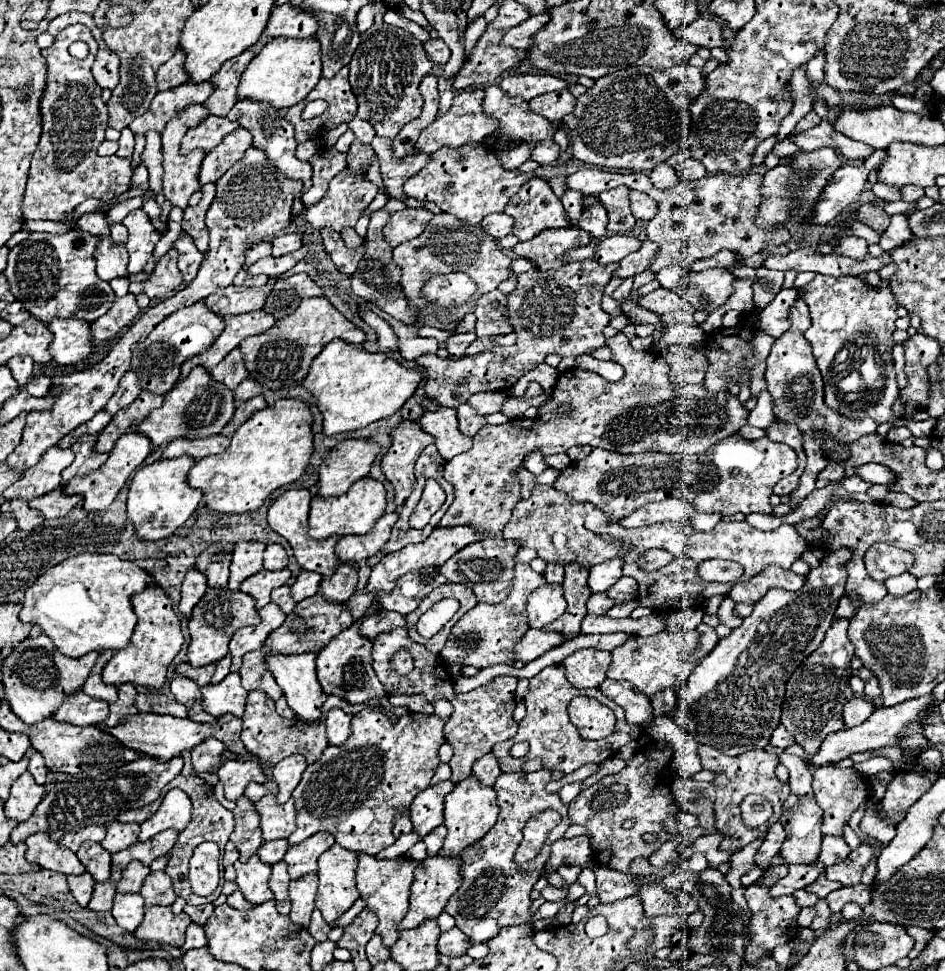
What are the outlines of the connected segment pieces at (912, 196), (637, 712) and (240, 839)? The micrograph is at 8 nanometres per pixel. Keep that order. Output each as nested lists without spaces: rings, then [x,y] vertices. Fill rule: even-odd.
[[[913,184],[903,186],[899,192],[901,192],[901,200],[905,202],[915,202],[915,200],[921,198],[921,188],[917,188],[917,186],[913,186]]]
[[[607,678],[607,680],[603,680],[599,690],[625,710],[627,720],[631,724],[641,726],[643,722],[653,718],[649,698],[643,692],[635,690],[629,682],[625,682],[625,680],[609,680]]]
[[[241,796],[237,800],[233,814],[235,814],[235,830],[231,832],[231,842],[237,846],[241,860],[247,862],[249,856],[253,856],[265,842],[259,828],[259,814],[255,810],[255,804],[247,796]]]

